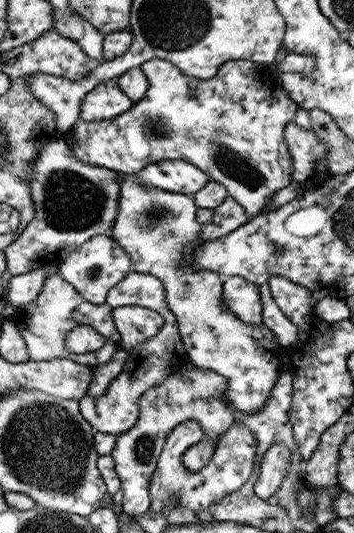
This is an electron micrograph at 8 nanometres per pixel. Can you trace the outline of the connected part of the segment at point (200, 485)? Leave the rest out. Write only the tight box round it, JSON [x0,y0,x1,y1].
[150,421,260,513]

